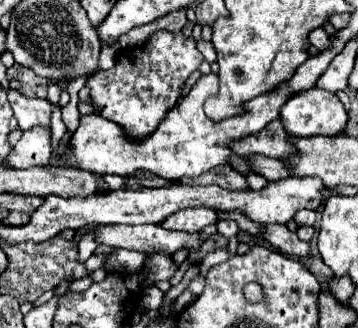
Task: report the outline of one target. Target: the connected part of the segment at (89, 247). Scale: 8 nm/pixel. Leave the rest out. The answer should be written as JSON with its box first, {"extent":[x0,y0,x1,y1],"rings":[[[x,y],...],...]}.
{"extent":[78,233,98,262],"rings":[[[85,233],[81,236],[81,240],[78,243],[78,253],[81,262],[85,262],[90,256],[93,255],[98,243],[94,240],[91,233]]]}

